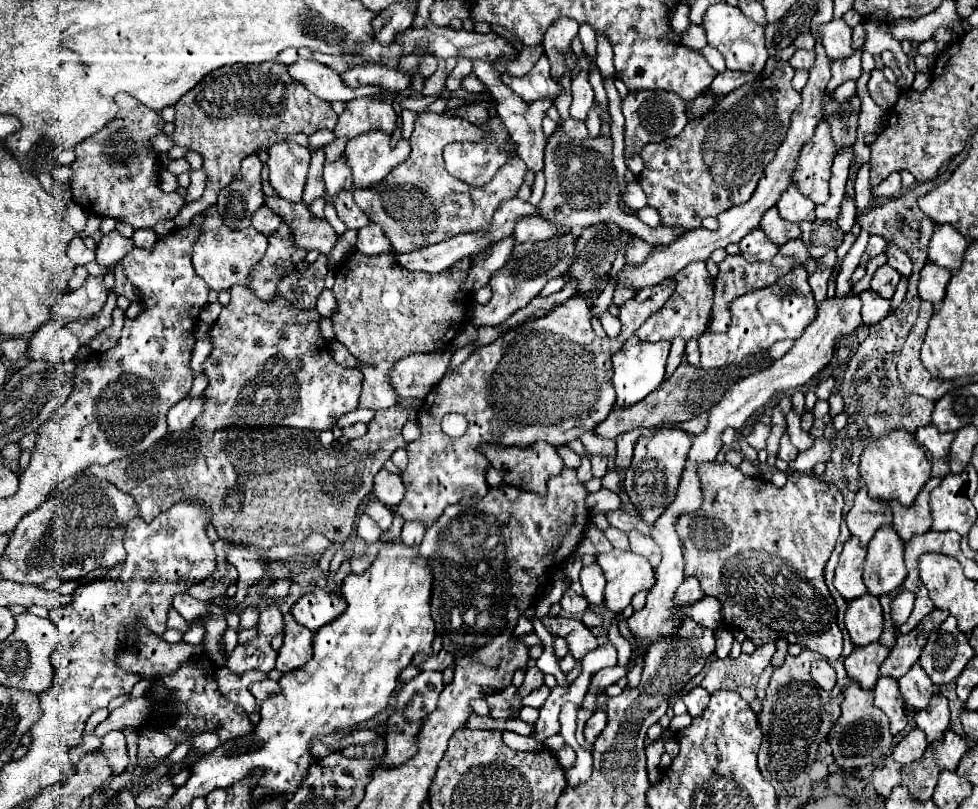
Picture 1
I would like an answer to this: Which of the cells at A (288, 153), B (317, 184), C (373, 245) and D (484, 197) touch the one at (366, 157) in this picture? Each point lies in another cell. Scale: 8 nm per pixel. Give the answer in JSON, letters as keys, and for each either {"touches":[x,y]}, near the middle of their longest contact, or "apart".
{"A":"apart","B":"apart","C":"apart","D":{"touches":[389,171]}}

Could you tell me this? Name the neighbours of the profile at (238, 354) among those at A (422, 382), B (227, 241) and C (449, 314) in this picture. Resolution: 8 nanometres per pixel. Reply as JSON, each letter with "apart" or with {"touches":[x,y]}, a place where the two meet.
{"A":"apart","B":{"touches":[237,284]},"C":{"touches":[361,386]}}

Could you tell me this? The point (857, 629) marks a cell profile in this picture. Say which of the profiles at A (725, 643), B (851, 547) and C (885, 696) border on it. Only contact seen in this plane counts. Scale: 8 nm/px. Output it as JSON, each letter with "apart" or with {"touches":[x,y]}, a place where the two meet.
{"A":"apart","B":{"touches":[857,598]},"C":"apart"}

